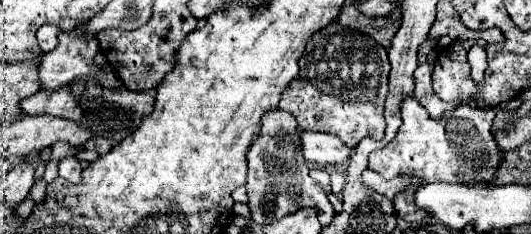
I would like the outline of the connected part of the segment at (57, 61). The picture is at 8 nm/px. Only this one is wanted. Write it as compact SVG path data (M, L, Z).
M83 26L81 28L75 28L75 30L69 30L69 32L61 32L57 48L53 52L41 56L41 66L39 66L41 68L41 72L39 72L41 88L53 90L53 88L67 86L75 76L95 76L107 88L121 88L121 80L117 78L117 74L113 70L101 70L101 68L95 66L93 58L95 58L97 52L99 52L97 40L85 38Z

